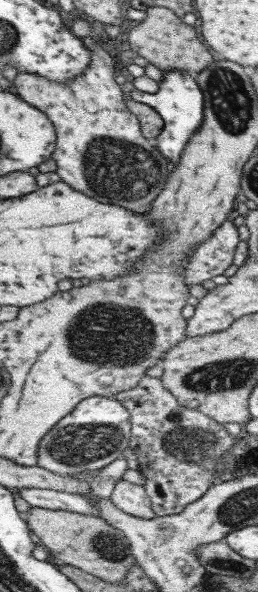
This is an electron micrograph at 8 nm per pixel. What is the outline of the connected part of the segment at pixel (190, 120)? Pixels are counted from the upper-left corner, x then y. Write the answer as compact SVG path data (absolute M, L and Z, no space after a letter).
M164 70L161 79L156 79L158 90L154 93L131 91L130 99L151 107L163 121L161 132L154 137L156 149L172 163L178 163L187 139L199 129L203 118L203 97L198 84L185 71Z

